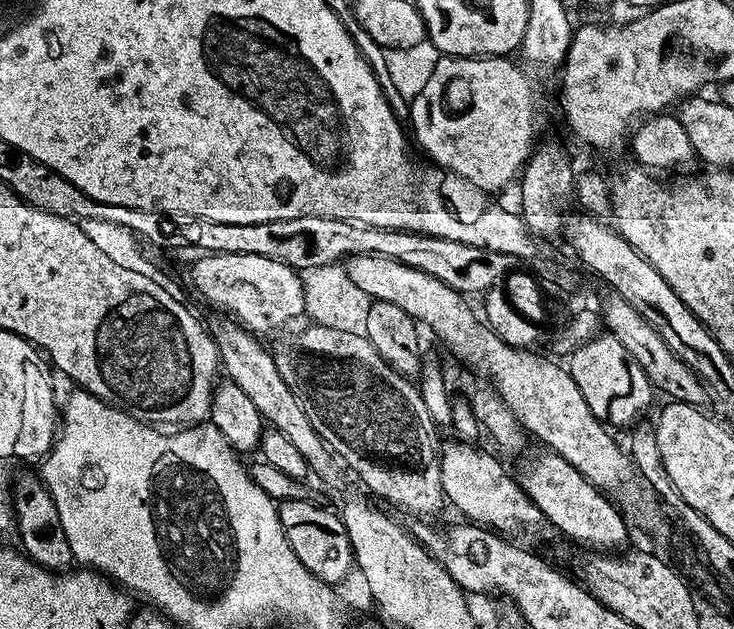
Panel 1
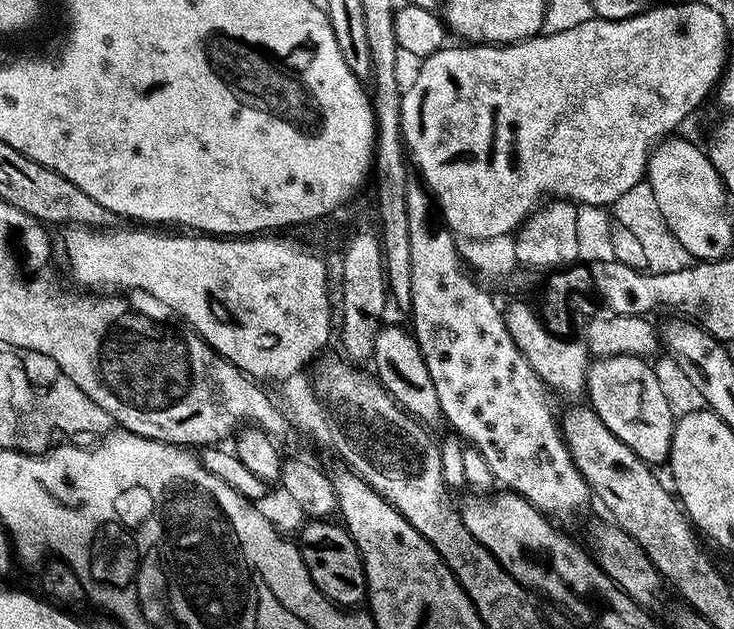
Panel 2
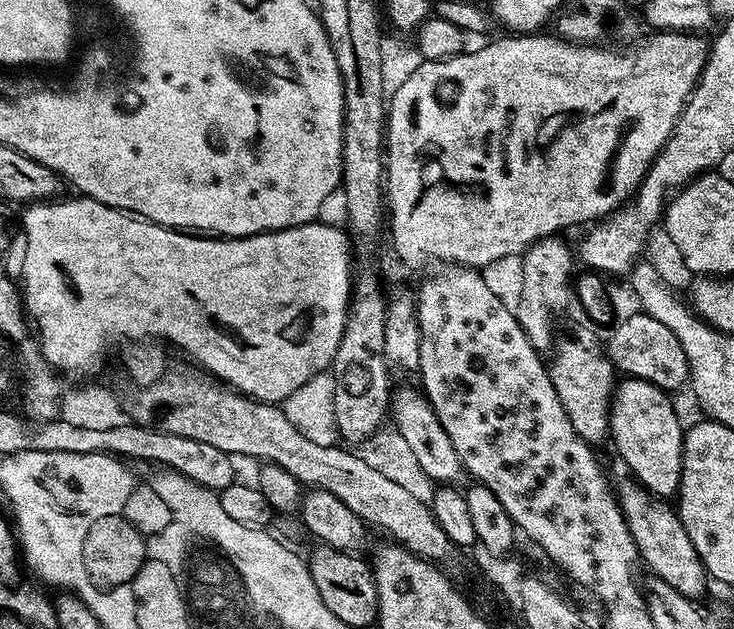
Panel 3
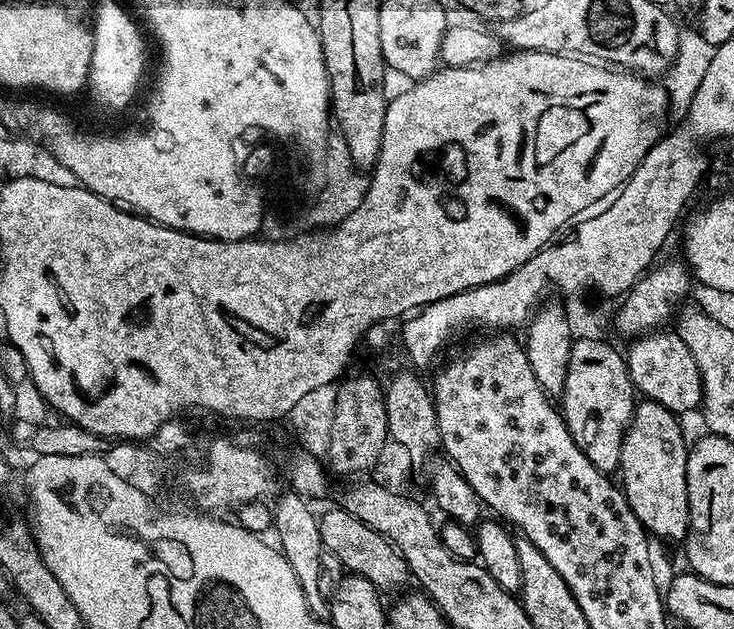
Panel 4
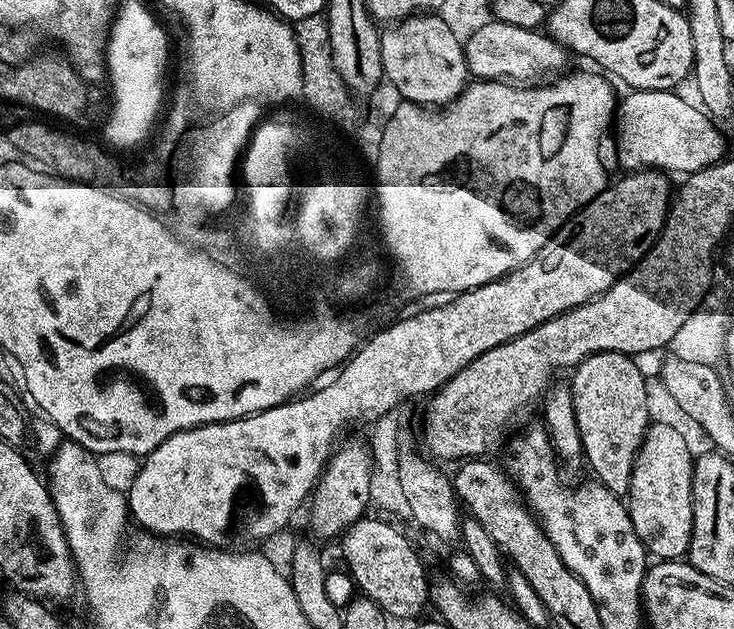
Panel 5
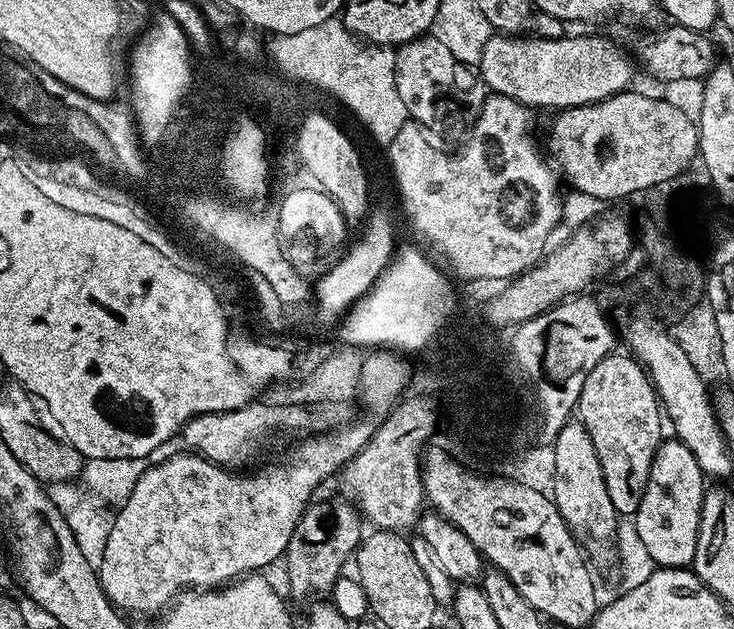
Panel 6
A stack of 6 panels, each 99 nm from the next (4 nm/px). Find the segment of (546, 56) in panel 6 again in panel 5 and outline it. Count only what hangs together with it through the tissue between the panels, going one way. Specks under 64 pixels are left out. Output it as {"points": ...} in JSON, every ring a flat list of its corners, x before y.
{"points":[[491,18,463,41,468,71,481,80,502,80,521,86,556,78,569,67,570,53,557,40,537,29,523,29]]}

